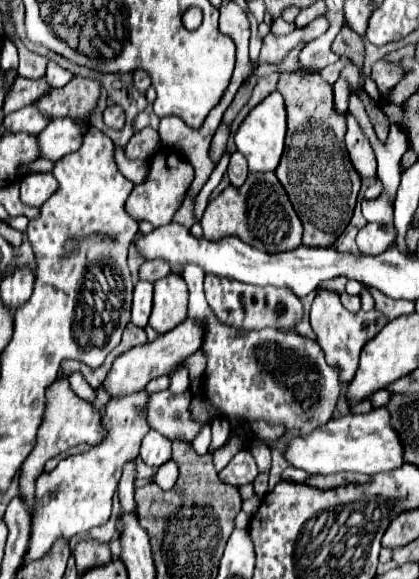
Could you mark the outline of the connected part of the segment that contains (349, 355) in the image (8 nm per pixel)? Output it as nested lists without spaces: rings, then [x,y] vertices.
[[[318,290],[312,310],[310,310],[310,324],[312,324],[312,330],[316,334],[316,340],[322,348],[322,352],[326,356],[326,362],[340,370],[340,384],[346,388],[358,370],[360,350],[364,348],[364,344],[368,340],[372,340],[388,324],[388,318],[376,309],[368,312],[361,310],[359,313],[353,314],[342,306],[340,296],[336,292]]]

